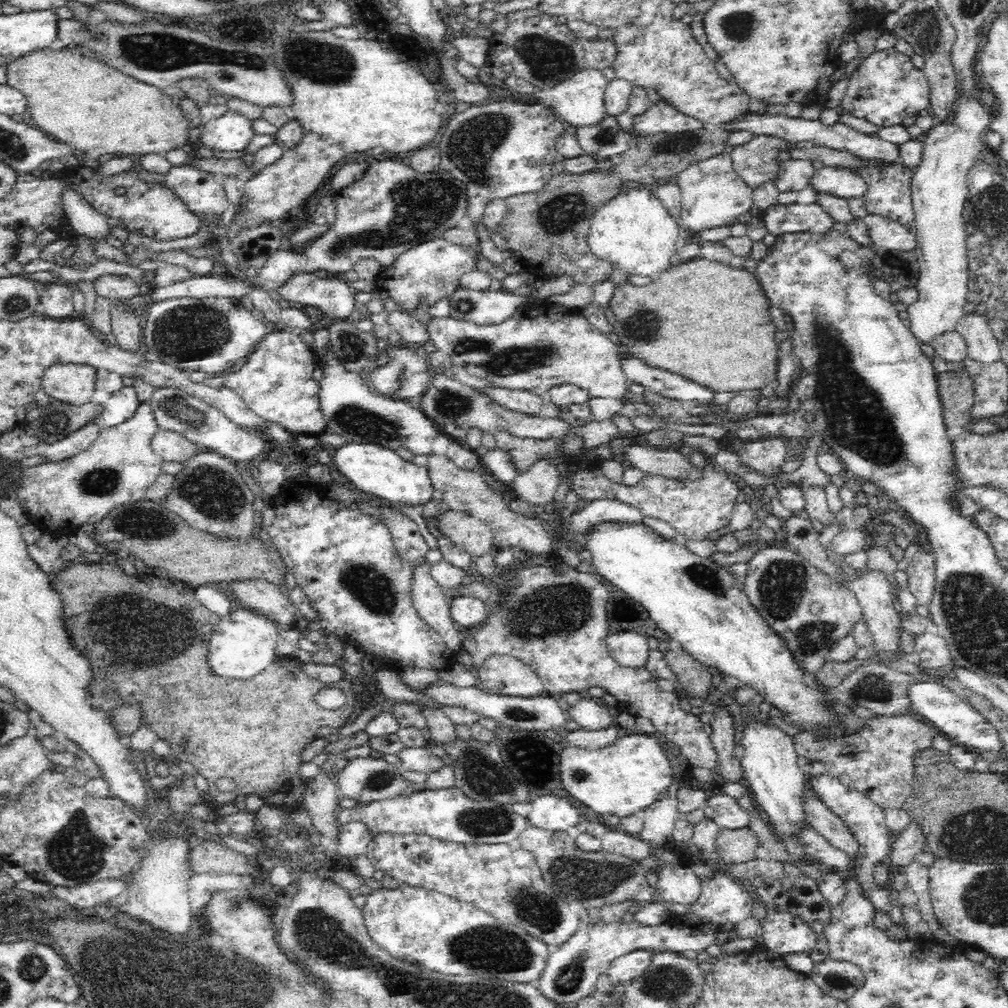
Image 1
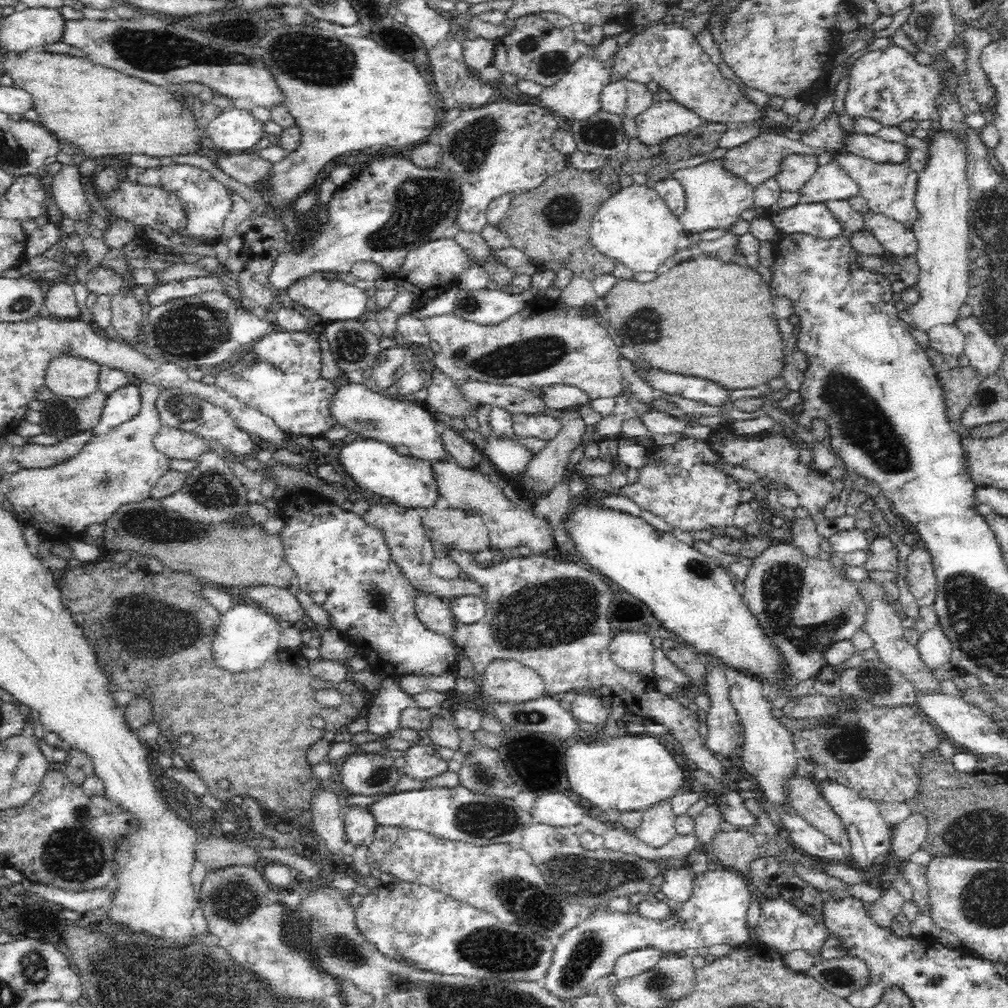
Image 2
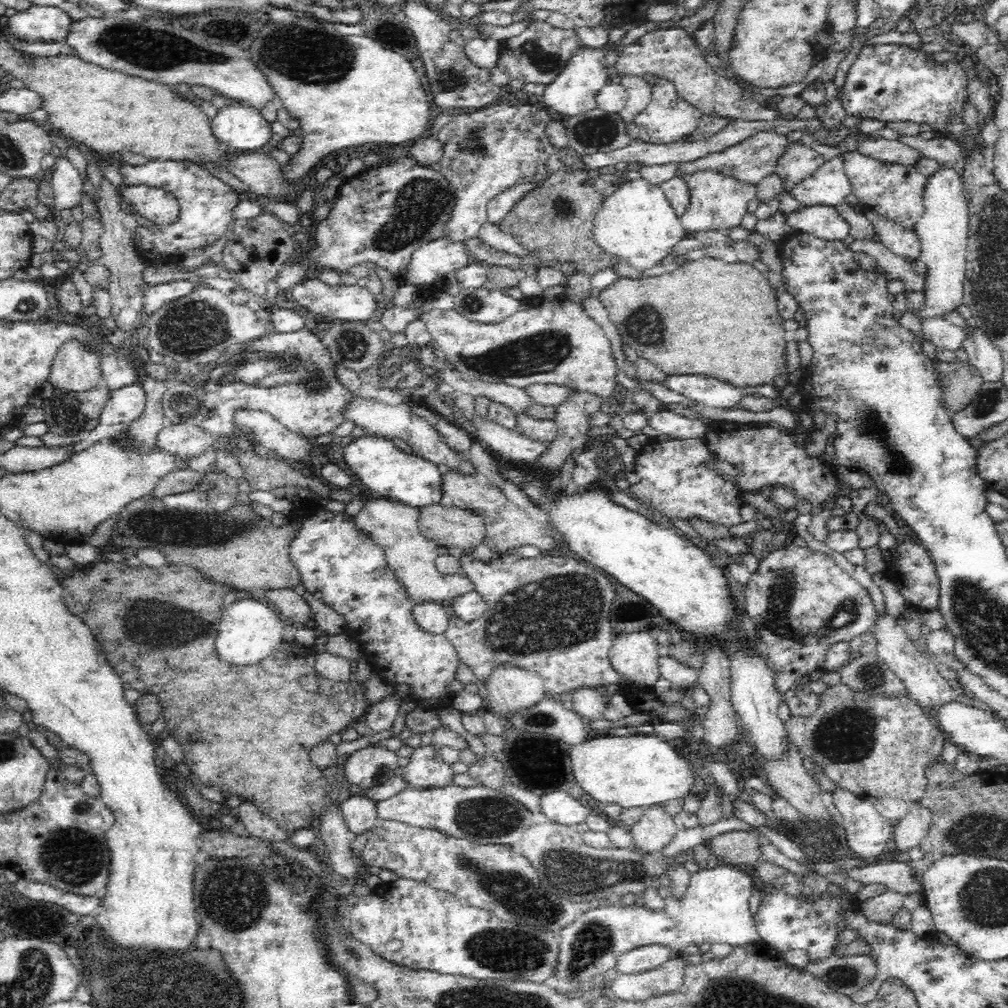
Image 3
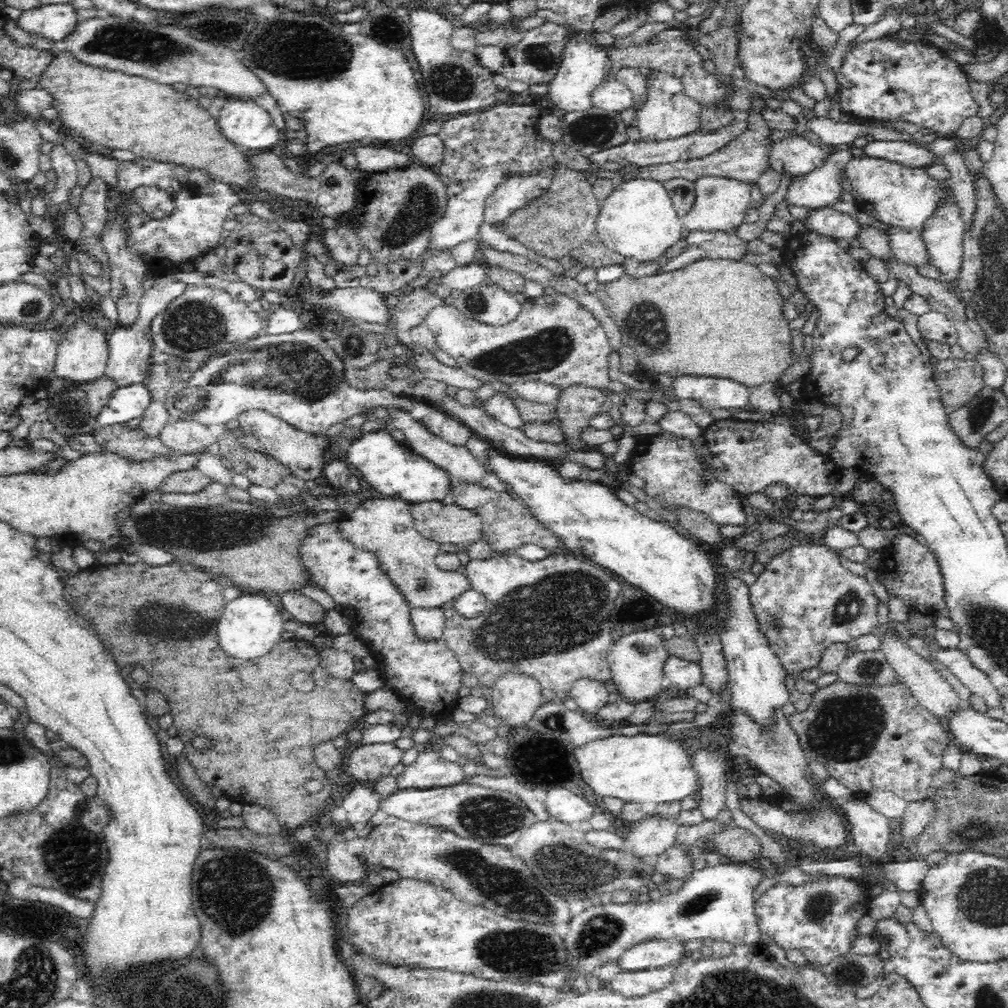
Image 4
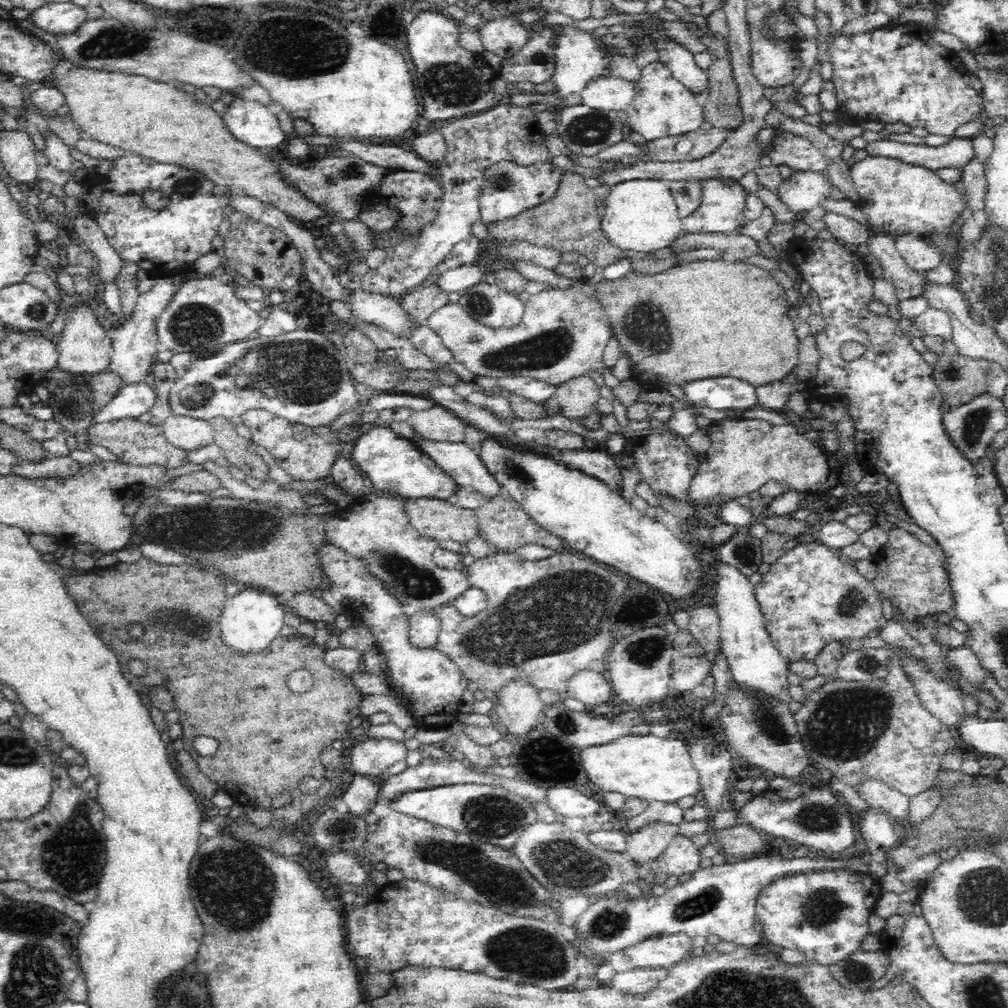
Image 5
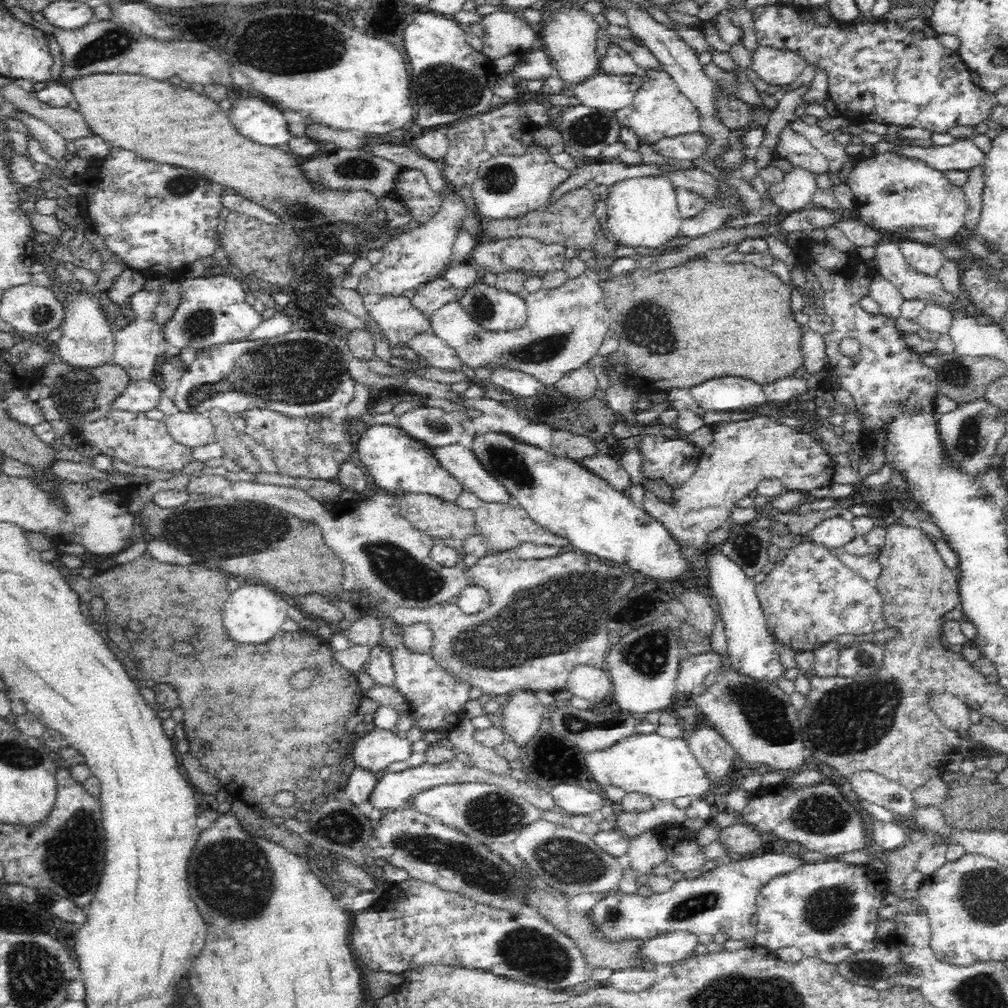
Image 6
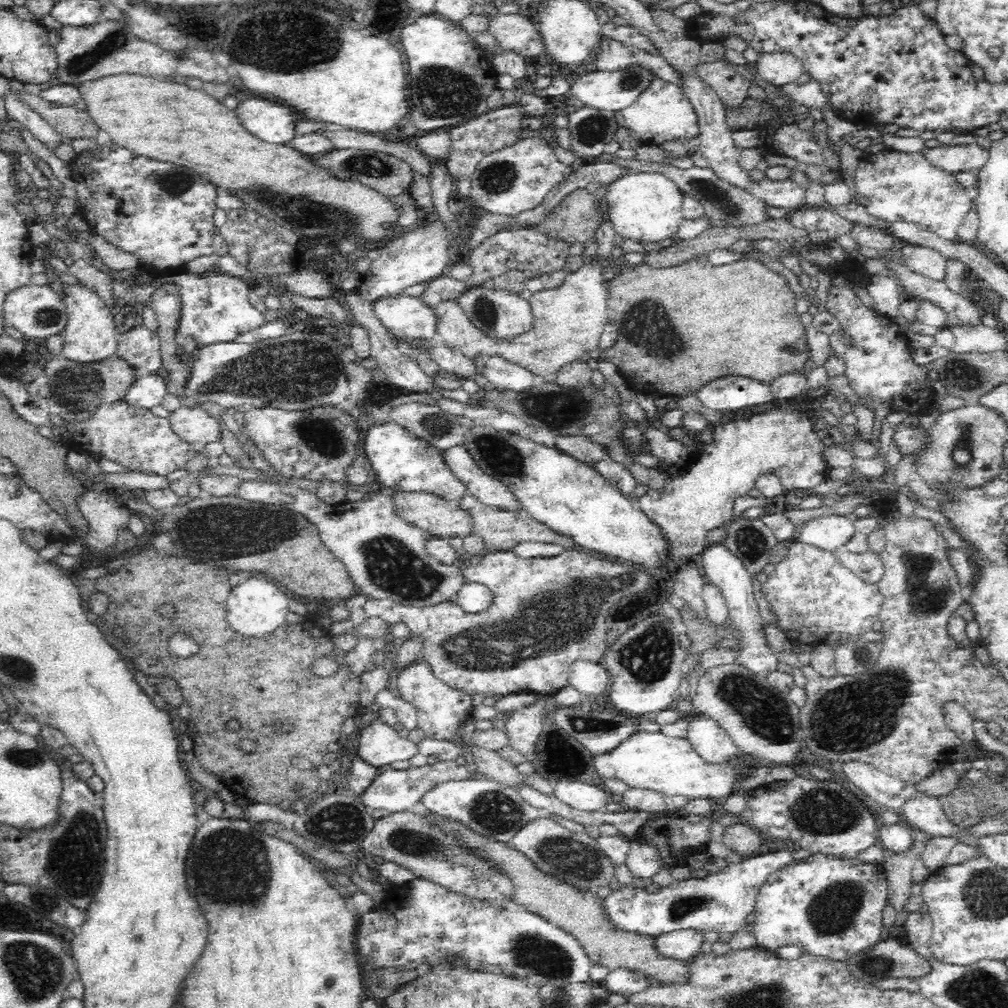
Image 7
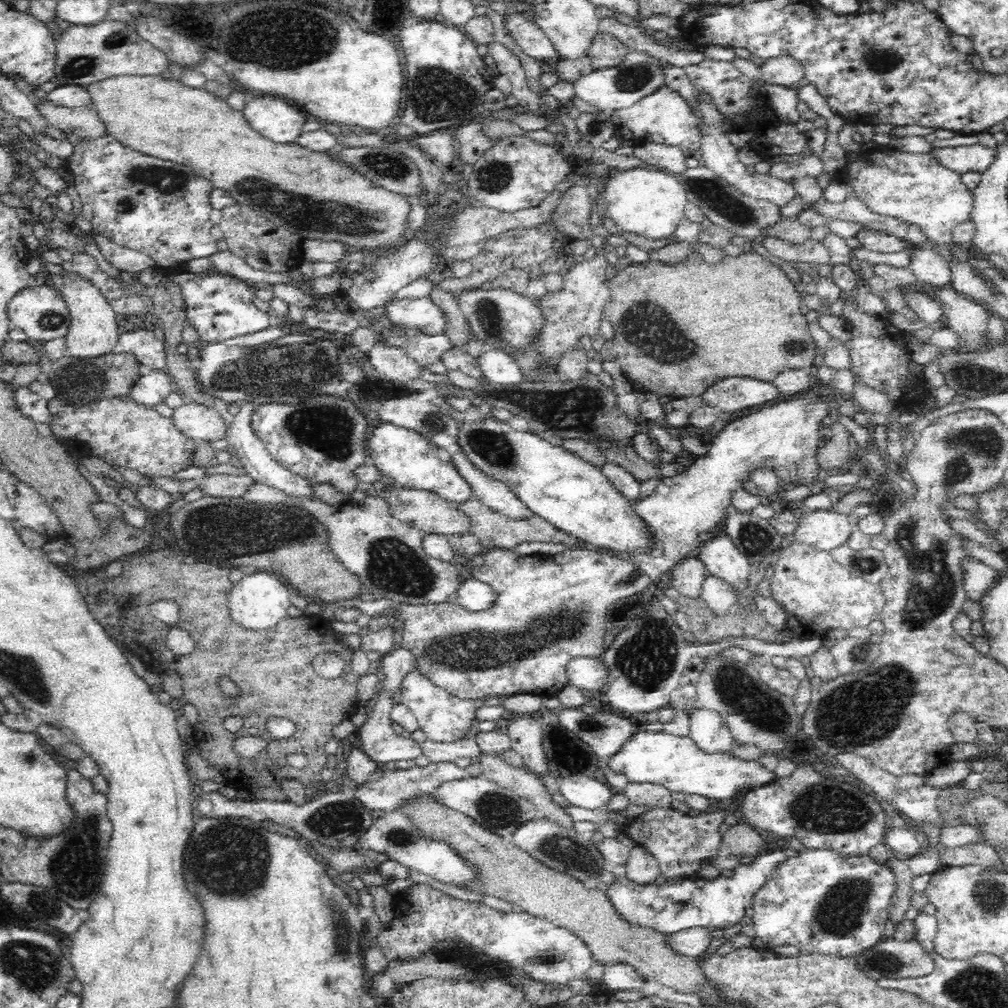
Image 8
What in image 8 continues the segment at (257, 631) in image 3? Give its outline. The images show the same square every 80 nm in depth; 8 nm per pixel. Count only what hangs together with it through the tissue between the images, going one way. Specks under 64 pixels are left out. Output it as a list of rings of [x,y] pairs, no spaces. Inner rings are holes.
[[[256,572],[244,576],[240,582],[234,584],[229,596],[230,615],[236,623],[244,628],[264,630],[273,627],[282,618],[286,617],[286,610],[290,605],[290,595],[293,589],[277,574]]]

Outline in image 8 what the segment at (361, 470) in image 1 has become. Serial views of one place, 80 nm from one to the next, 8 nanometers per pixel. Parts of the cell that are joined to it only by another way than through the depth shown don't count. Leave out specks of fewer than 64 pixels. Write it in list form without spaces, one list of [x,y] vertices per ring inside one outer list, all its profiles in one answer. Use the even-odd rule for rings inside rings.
[[[380,422],[368,440],[370,461],[386,475],[390,475],[398,487],[416,488],[438,494],[441,498],[462,504],[473,497],[473,487],[460,474],[452,456],[445,448],[430,442],[422,433],[395,424]]]

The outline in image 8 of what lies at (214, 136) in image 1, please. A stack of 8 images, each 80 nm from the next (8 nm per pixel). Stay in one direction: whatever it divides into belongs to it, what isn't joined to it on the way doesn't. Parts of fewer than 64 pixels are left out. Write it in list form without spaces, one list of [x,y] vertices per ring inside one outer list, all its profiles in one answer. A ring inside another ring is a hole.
[[[272,95],[247,98],[242,111],[254,130],[277,143],[296,141],[310,118],[296,104]]]

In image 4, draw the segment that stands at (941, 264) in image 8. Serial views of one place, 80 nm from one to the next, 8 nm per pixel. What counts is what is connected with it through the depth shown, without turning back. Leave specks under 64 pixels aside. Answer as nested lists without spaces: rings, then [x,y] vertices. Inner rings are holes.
[[[884,228],[891,241],[892,251],[900,263],[911,268],[918,269],[918,266],[931,264],[929,249],[922,236],[918,233],[906,232],[900,228]]]

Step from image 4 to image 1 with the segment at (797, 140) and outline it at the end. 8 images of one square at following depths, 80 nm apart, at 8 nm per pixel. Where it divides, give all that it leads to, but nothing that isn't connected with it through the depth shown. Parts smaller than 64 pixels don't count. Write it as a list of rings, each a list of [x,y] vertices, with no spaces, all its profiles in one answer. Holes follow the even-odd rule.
[[[792,156],[783,157],[774,183],[780,192],[800,192],[810,187],[811,178],[816,168],[811,160],[795,159]]]

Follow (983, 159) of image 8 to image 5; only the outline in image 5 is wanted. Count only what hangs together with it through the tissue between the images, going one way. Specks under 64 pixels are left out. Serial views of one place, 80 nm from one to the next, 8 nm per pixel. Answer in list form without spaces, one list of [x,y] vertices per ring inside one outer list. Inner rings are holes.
[[[951,137],[946,144],[936,147],[880,139],[868,143],[865,149],[869,155],[894,157],[934,170],[948,167],[964,168],[976,158],[972,139],[963,137]]]

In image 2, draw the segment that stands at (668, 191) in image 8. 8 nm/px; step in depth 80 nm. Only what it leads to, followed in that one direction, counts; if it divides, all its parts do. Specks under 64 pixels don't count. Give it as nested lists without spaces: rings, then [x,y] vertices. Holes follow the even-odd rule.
[[[633,183],[612,193],[612,196],[603,202],[591,221],[591,243],[594,244],[596,251],[606,259],[613,259],[630,268],[634,273],[656,272],[668,258],[671,258],[680,249],[686,239],[687,236],[679,219],[670,212],[655,187],[650,187],[646,183]]]

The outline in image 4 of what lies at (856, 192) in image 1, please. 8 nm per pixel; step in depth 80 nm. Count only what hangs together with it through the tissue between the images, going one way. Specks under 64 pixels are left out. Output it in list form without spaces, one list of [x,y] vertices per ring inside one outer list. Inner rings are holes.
[[[840,150],[829,155],[822,168],[805,175],[793,176],[786,190],[787,205],[818,210],[841,200],[843,188],[838,177],[852,158],[852,150]]]

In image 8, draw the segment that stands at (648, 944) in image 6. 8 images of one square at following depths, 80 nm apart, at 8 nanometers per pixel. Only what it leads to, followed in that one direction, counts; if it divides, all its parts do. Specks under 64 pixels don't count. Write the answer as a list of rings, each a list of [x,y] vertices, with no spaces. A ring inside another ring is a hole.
[[[692,927],[669,935],[670,947],[682,955],[697,959],[709,955],[712,939],[712,931],[704,927]]]

